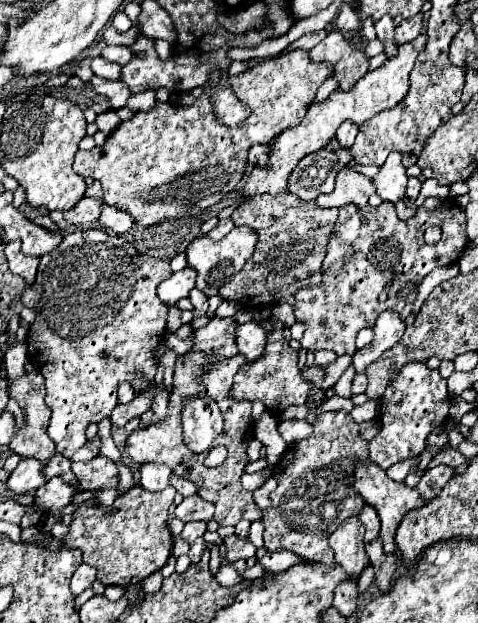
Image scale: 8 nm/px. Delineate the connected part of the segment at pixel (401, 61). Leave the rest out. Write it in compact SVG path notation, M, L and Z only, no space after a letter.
M420 34L418 38L414 38L410 44L402 44L398 46L398 54L394 58L388 58L380 68L368 72L358 84L354 84L350 90L334 90L326 100L322 102L312 102L308 106L306 118L290 128L284 130L284 134L274 140L272 150L270 150L270 164L268 168L256 168L250 172L246 186L244 186L244 194L246 196L254 196L254 194L282 194L288 190L288 176L290 172L296 168L296 164L310 152L316 152L320 148L324 148L330 138L336 134L338 126L348 118L354 124L362 124L364 120L372 118L376 112L386 110L386 108L394 108L398 102L402 102L408 94L410 82L408 76L414 68L414 62L418 58L418 54L424 50L426 46L426 34Z

